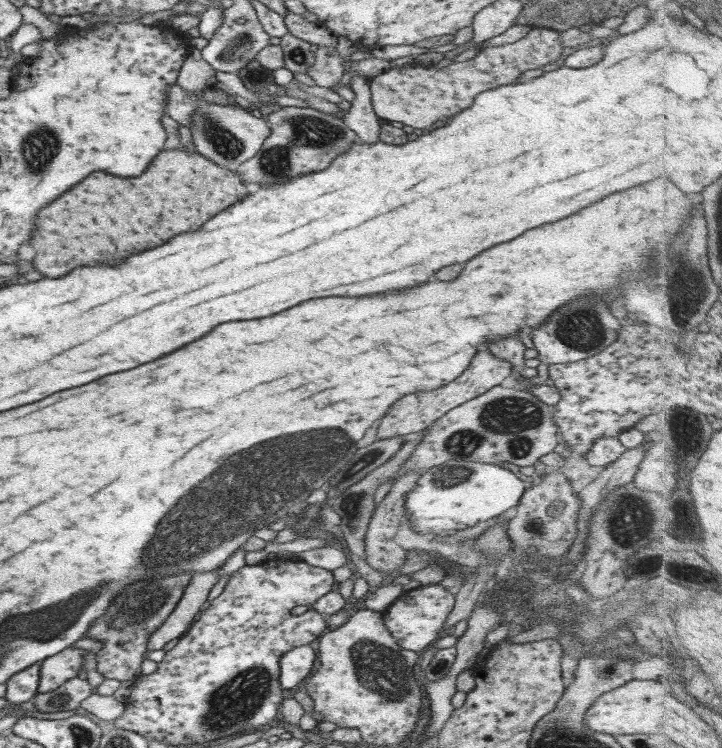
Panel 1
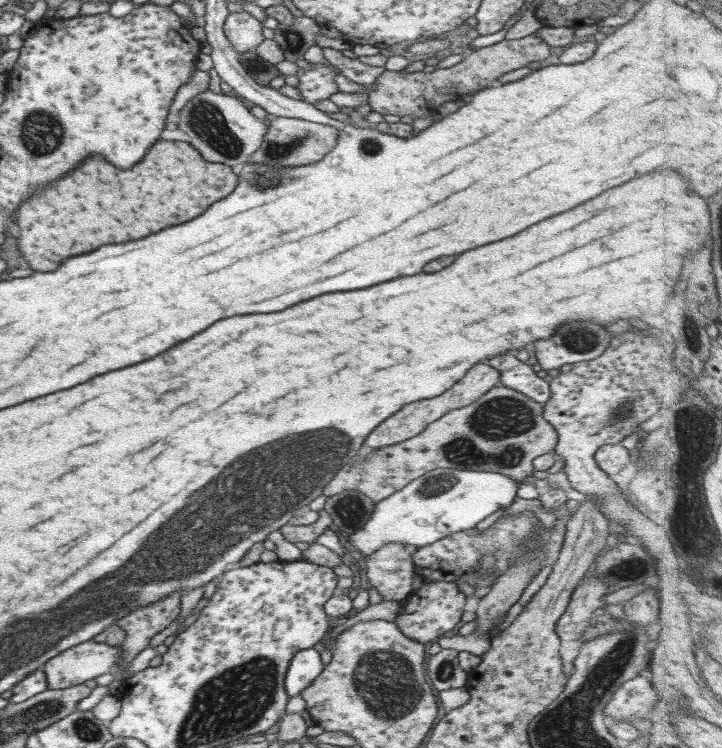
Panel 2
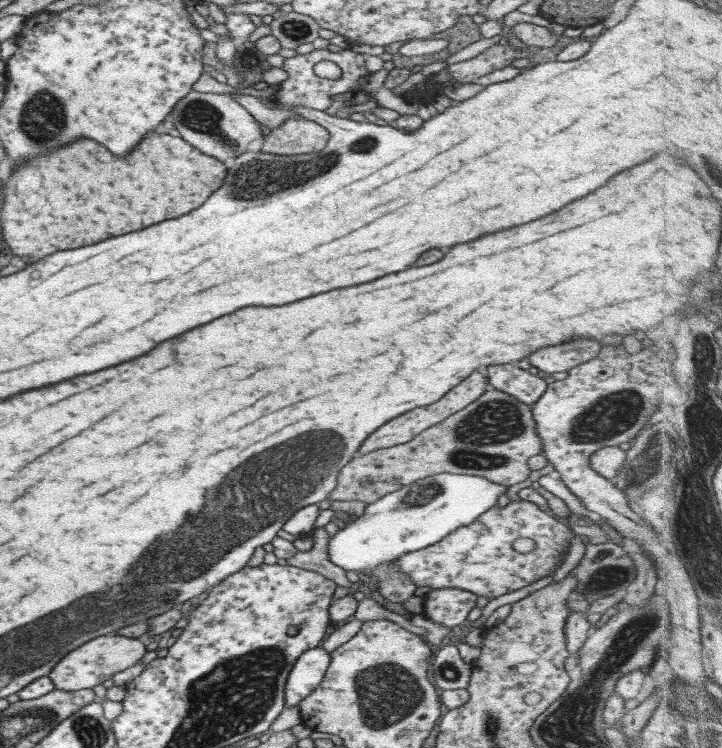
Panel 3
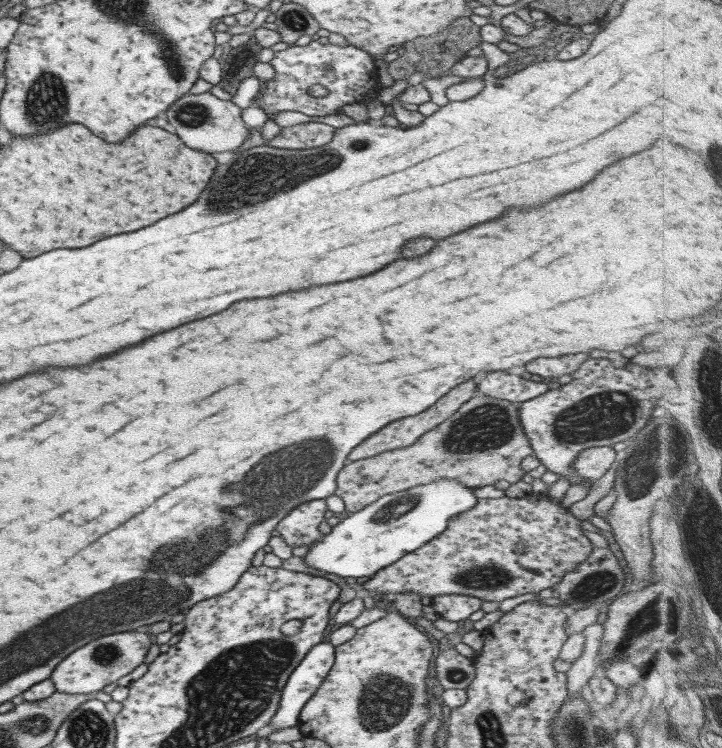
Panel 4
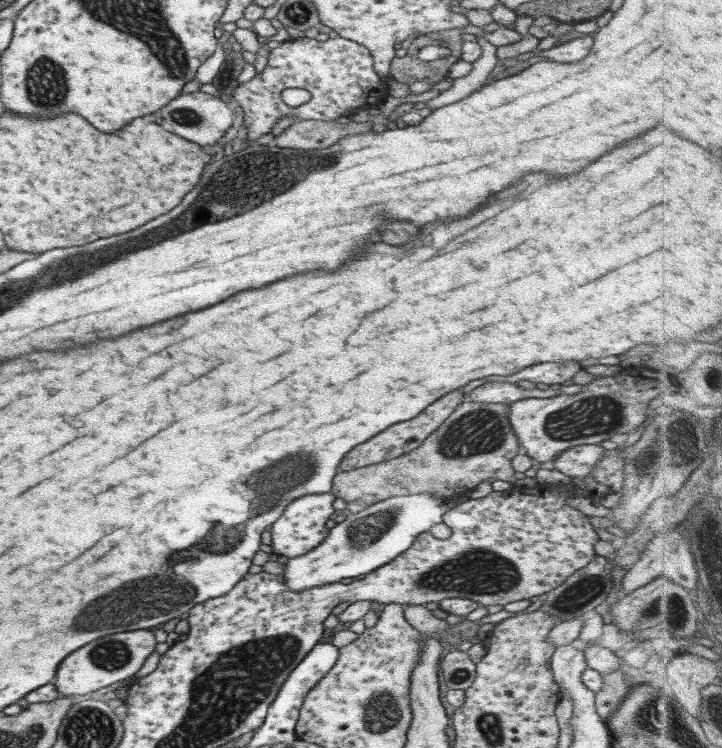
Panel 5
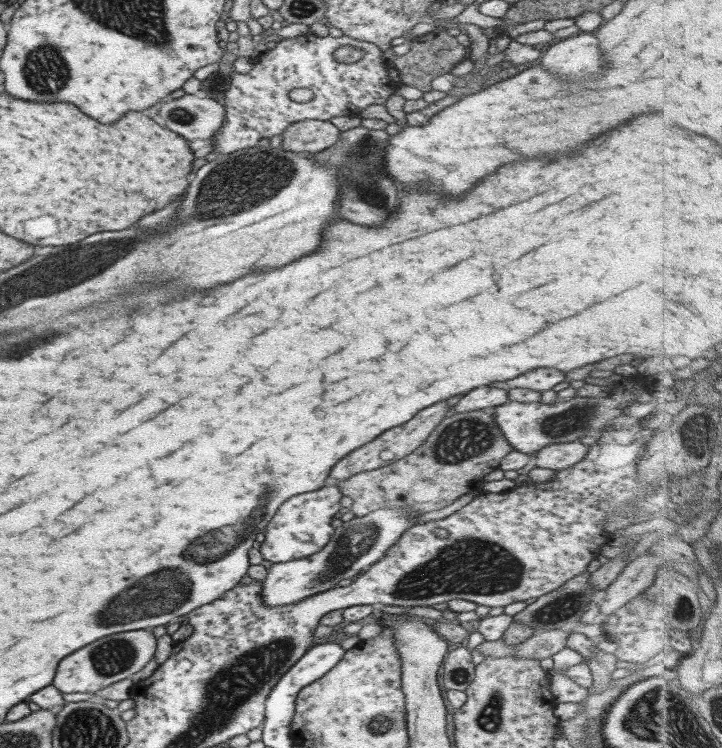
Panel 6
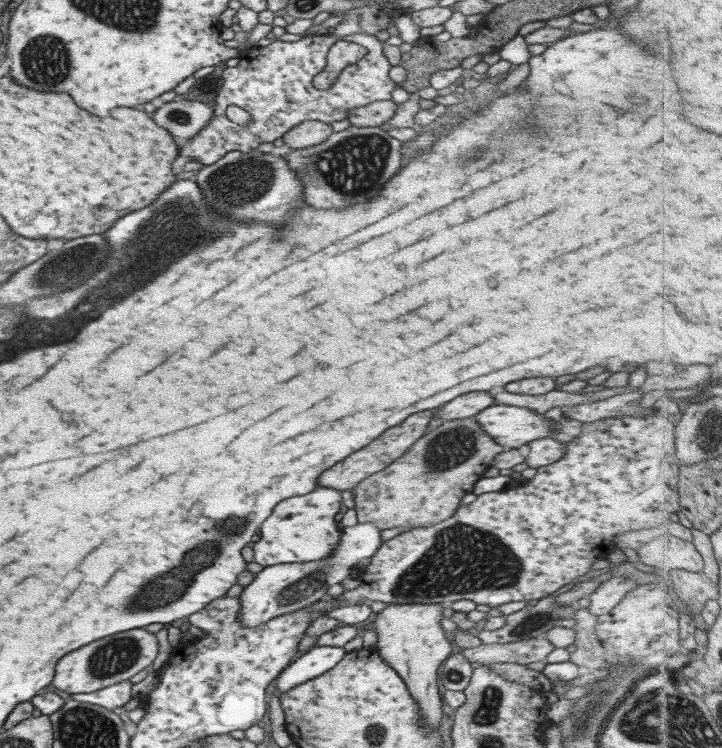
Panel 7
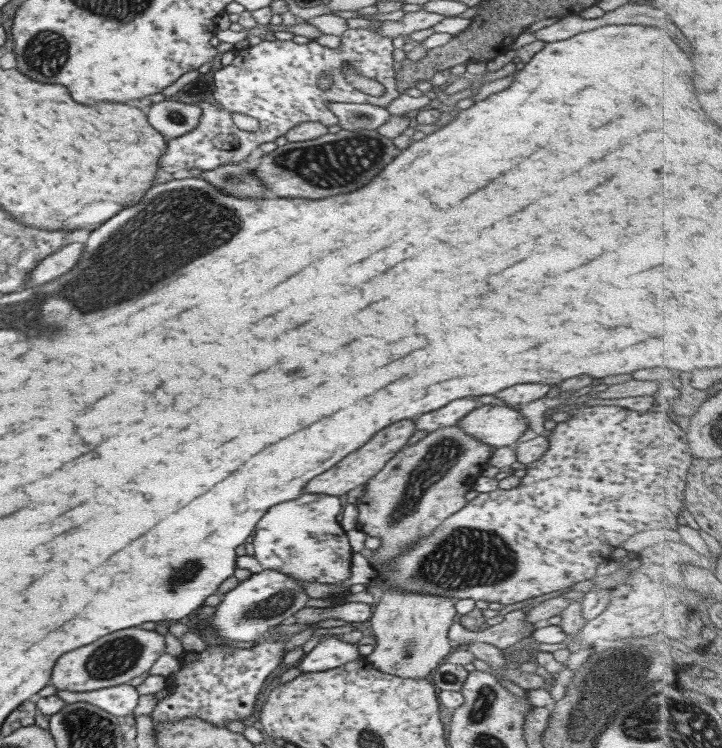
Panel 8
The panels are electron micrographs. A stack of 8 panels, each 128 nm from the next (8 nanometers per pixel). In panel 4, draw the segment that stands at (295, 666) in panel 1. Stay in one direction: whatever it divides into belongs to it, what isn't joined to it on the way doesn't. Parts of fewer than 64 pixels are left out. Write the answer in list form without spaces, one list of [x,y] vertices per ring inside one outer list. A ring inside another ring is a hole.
[[[330,643],[312,646],[291,671],[282,688],[277,710],[268,722],[274,730],[295,726],[303,705],[322,684],[334,661],[334,647]]]

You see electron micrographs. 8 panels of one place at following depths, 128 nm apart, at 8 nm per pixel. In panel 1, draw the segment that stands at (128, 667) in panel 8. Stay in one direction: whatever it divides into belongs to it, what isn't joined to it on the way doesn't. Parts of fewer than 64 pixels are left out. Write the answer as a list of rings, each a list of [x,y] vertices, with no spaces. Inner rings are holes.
[[[67,647],[40,661],[37,693],[51,692],[73,678],[81,669],[87,650]]]

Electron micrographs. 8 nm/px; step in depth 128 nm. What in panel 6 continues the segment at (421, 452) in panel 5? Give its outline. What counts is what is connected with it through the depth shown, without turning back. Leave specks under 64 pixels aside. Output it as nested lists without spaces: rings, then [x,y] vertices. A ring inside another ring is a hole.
[[[493,408],[451,415],[443,418],[417,449],[400,460],[333,482],[343,496],[351,498],[349,509],[355,517],[377,508],[414,508],[420,514],[441,510],[467,493],[483,476],[499,468],[499,462],[512,449],[493,421]]]

